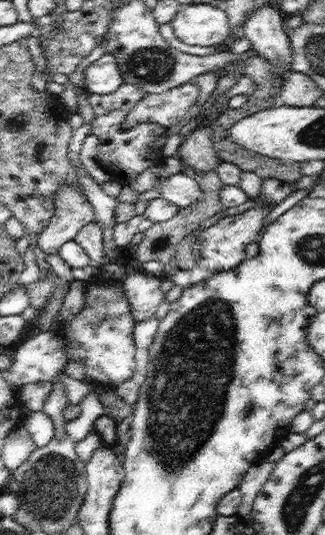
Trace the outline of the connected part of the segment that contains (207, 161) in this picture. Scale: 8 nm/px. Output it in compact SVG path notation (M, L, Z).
M198 124L190 134L186 134L182 138L182 144L180 144L176 156L192 172L214 170L218 166L220 158L212 148L212 128Z

